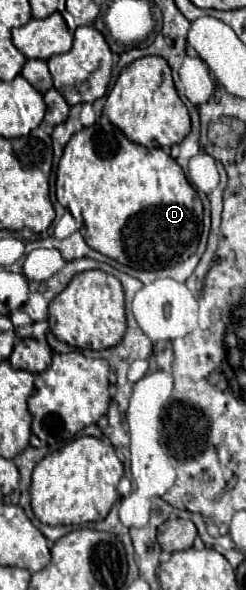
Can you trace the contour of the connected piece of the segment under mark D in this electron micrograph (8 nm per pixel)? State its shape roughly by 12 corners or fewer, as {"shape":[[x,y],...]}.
{"shape":[[95,123],[69,139],[57,201],[95,251],[165,269],[203,207],[159,147]]}

